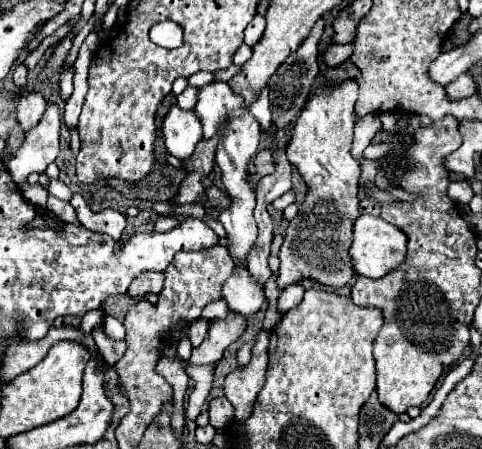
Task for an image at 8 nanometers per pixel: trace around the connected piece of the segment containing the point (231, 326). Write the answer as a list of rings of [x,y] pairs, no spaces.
[[[230,313],[226,319],[212,319],[206,339],[202,341],[200,347],[192,349],[188,361],[192,365],[206,365],[220,361],[224,349],[242,335],[244,327],[246,327],[246,319],[238,313]]]

